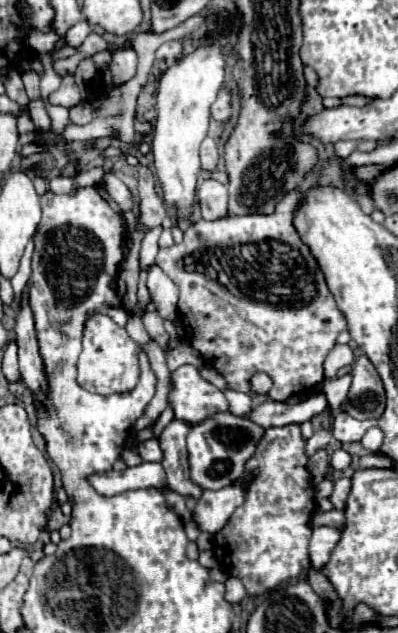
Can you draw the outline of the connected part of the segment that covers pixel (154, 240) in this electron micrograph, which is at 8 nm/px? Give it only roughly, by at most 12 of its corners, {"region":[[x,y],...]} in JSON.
{"region":[[156,226],[142,240],[140,264],[154,266],[162,226]]}

